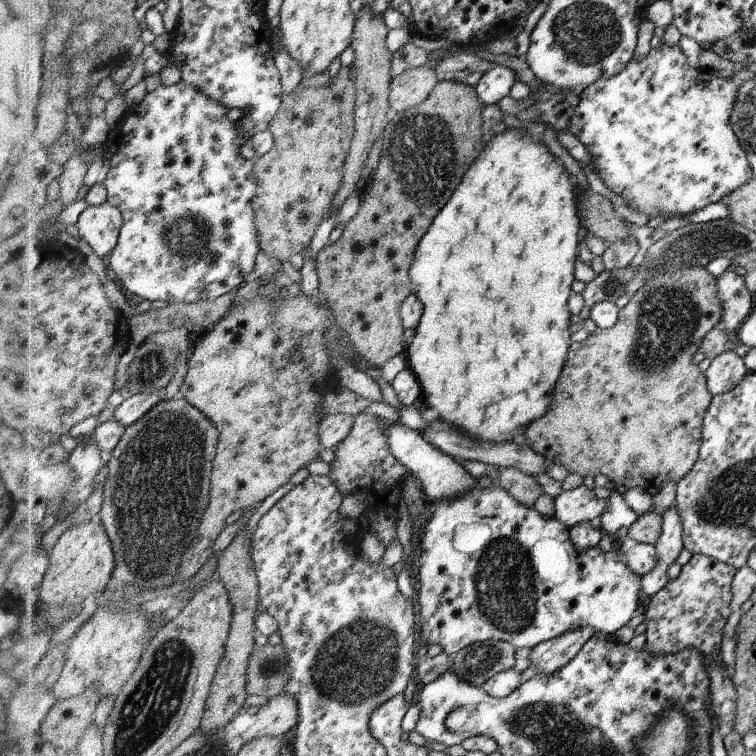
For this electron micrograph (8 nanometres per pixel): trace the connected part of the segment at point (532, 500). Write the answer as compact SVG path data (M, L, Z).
M499 468L498 472L500 472L499 486L502 490L506 490L516 502L528 508L534 507L540 495L545 494L535 476L528 476L516 468Z

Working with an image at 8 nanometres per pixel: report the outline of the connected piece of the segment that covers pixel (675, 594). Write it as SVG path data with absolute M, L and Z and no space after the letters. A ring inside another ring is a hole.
M692 555L689 562L681 566L677 578L646 601L644 624L647 625L646 650L650 654L668 656L678 654L686 648L696 648L704 657L703 667L707 670L716 662L722 663L722 641L724 626L730 618L732 604L732 581L737 568L706 555Z

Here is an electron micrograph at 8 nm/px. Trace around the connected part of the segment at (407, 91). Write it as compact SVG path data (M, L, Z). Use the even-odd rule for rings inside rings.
M419 66L403 72L391 79L390 108L399 113L424 102L436 84L436 71L430 66Z

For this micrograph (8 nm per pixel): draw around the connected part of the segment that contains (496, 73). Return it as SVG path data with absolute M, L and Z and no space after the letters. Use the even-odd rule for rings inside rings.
M495 65L480 78L475 89L478 90L480 100L485 105L498 104L500 100L510 95L510 90L517 82L516 73L502 65Z

